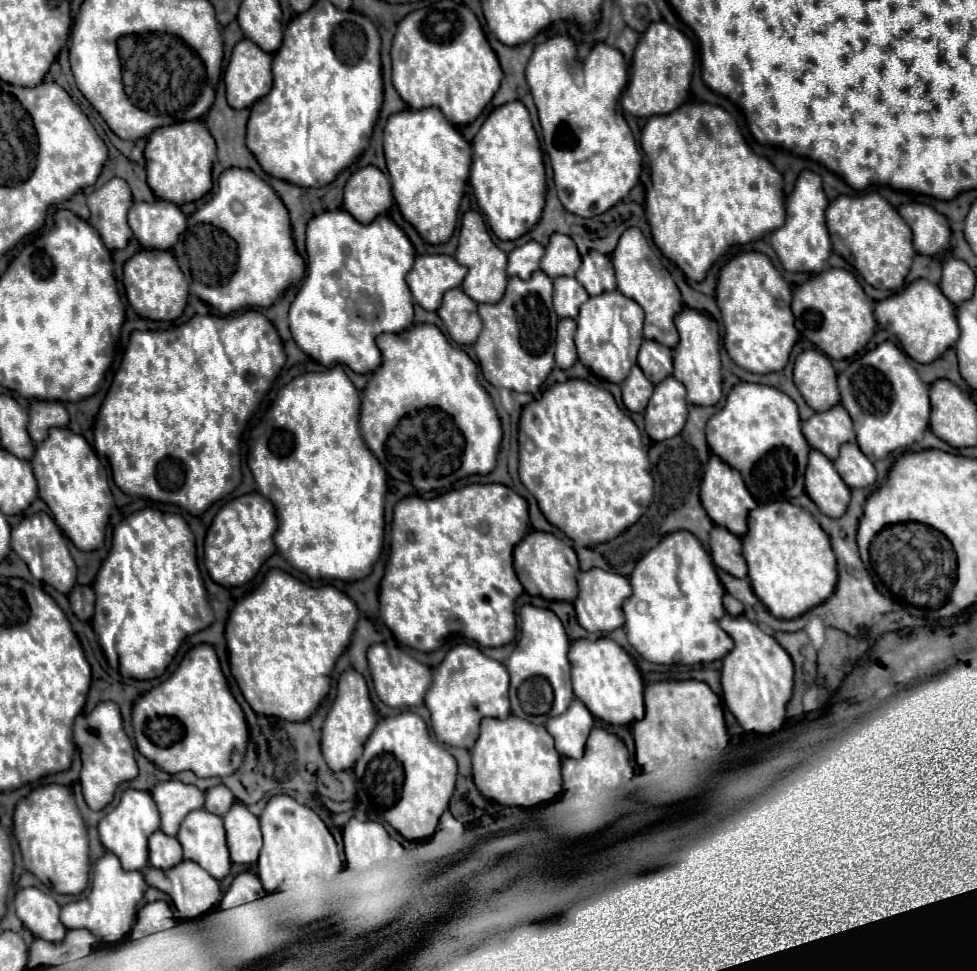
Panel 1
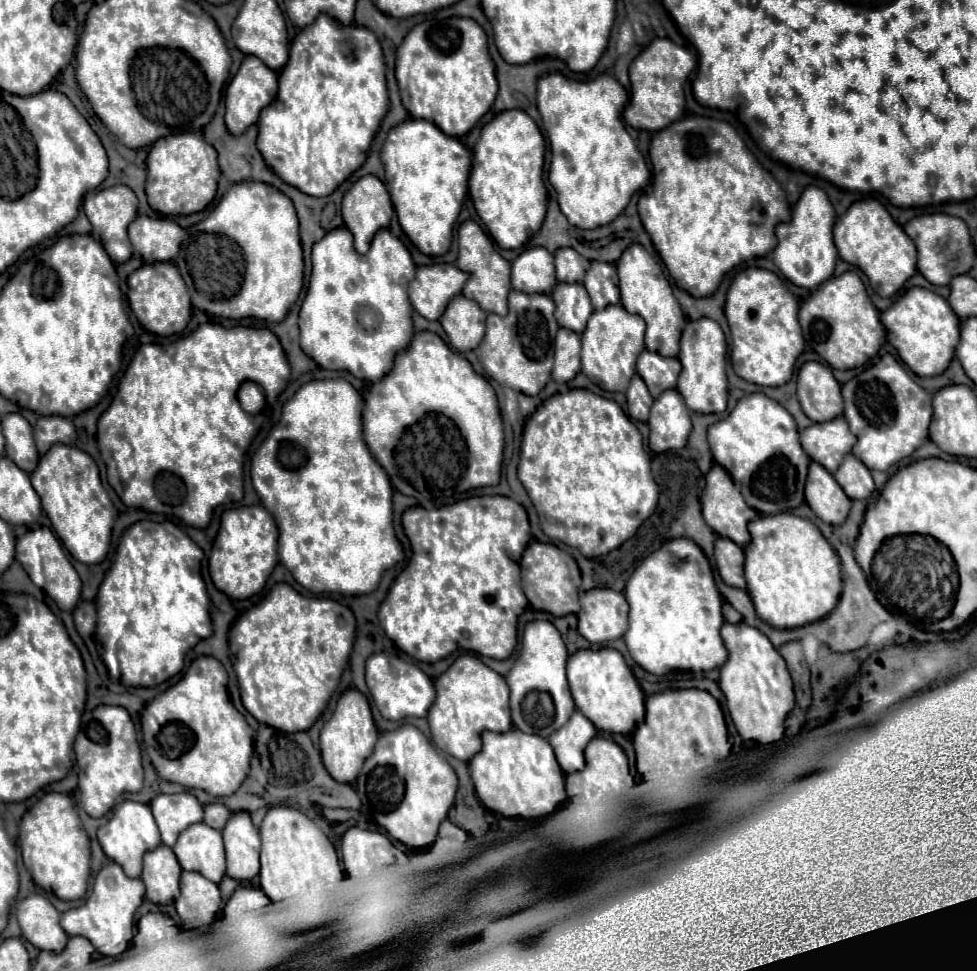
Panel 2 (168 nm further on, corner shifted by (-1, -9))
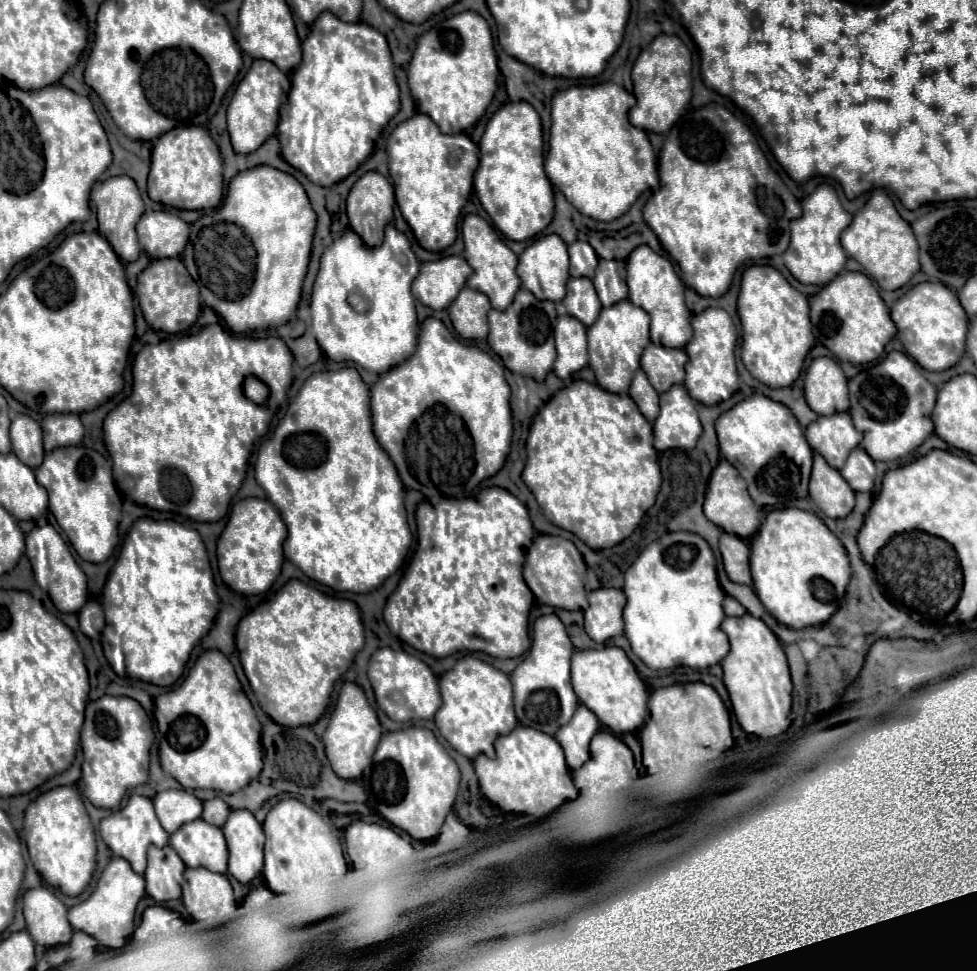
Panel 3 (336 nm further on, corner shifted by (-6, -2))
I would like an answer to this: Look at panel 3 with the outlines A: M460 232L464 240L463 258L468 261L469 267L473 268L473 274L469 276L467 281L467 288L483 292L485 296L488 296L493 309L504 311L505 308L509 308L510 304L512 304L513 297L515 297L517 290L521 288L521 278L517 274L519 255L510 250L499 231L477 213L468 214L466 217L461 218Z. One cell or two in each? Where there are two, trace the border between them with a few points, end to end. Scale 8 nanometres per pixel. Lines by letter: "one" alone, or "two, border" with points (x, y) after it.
A: one

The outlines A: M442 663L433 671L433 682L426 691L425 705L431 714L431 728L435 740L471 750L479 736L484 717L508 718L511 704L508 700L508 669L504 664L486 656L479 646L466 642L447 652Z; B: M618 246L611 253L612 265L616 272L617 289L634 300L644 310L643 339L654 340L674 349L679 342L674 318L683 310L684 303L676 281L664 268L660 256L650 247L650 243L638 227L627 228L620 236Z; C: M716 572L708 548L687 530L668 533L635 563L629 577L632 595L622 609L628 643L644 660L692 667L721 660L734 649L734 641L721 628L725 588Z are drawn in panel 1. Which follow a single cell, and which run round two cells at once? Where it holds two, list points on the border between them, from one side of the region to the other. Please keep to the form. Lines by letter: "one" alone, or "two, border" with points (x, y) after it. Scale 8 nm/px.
A: one
B: one
C: one

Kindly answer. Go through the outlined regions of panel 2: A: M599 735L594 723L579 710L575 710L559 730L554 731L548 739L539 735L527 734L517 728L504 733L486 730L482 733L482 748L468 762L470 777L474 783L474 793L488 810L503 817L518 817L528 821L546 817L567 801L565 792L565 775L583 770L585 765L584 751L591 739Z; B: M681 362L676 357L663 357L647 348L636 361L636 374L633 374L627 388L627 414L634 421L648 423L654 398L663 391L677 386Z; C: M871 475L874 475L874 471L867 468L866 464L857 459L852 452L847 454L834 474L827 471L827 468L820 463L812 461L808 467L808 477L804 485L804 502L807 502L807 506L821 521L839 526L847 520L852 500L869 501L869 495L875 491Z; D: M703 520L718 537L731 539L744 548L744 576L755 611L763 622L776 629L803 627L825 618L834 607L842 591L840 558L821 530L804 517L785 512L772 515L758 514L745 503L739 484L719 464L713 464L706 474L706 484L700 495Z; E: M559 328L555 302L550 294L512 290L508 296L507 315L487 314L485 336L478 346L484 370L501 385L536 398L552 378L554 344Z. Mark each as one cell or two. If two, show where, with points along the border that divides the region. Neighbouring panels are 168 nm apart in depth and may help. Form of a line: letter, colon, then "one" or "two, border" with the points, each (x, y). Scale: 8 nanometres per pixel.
A: two, border (547, 739), (553, 749), (558, 765), (566, 773)
B: two, border (636, 374), (645, 383), (649, 394), (653, 398)
C: two, border (834, 474), (834, 480), (851, 500)
D: two, border (759, 515), (747, 524), (750, 538), (744, 547)
E: one

